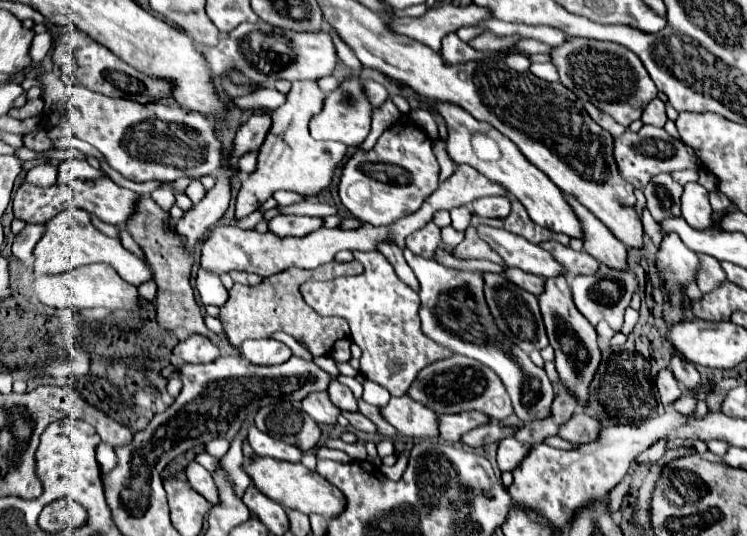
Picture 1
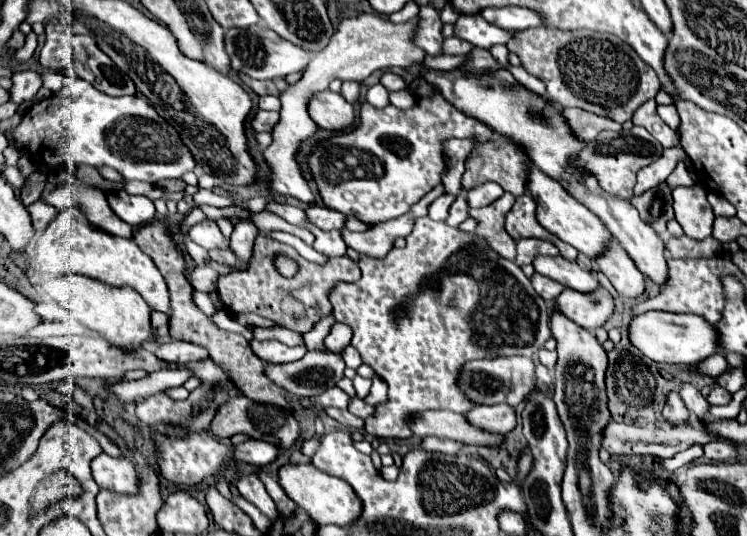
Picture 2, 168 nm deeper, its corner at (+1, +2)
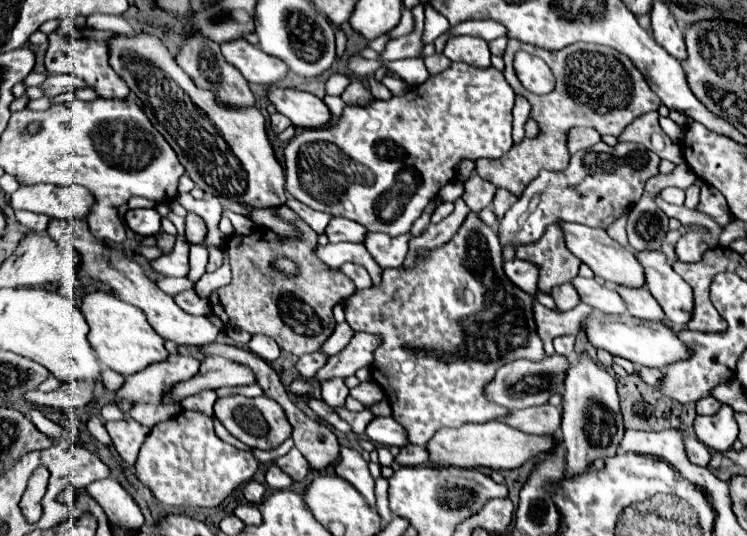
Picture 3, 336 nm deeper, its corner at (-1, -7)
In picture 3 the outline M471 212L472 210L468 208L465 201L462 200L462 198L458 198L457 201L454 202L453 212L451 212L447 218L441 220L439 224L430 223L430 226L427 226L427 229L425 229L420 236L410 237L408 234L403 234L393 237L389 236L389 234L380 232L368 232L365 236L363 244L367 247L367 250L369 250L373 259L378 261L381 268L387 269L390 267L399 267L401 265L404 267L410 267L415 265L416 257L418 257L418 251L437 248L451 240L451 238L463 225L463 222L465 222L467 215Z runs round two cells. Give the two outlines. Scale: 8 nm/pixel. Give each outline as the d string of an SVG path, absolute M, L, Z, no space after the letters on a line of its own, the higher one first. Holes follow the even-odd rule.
M458 198L454 202L453 212L447 218L441 220L439 224L430 223L430 226L427 226L427 229L420 236L410 237L409 252L402 266L410 267L415 265L418 251L437 248L442 246L442 244L446 244L458 232L467 215L471 212L472 210L468 208L465 201L462 198Z
M368 232L363 244L381 268L387 269L403 264L409 252L409 240L408 234L393 237L380 232Z

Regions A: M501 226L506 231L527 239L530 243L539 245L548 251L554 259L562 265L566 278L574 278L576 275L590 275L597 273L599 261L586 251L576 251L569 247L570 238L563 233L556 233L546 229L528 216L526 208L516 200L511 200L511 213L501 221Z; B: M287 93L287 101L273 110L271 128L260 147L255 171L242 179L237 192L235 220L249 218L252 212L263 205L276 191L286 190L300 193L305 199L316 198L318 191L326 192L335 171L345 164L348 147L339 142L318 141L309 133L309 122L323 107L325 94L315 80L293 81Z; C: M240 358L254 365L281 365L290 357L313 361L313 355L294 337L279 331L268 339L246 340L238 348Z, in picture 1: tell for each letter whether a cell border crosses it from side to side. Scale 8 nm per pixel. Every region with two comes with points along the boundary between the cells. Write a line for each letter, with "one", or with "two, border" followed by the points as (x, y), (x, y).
A: two, border (538, 244), (552, 239), (562, 242), (567, 246)
B: one
C: two, border (271, 338), (283, 342), (293, 355)

